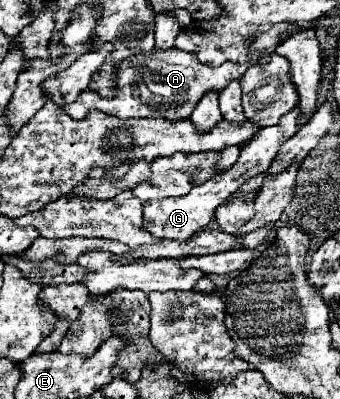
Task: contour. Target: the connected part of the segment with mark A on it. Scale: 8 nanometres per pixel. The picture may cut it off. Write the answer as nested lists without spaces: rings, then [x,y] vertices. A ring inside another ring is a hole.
[[[178,48],[170,50],[150,50],[136,56],[126,58],[118,64],[116,70],[116,86],[114,98],[104,98],[96,90],[84,90],[74,102],[64,104],[62,110],[70,114],[72,118],[84,118],[88,110],[102,110],[106,114],[112,114],[116,118],[188,118],[194,110],[194,106],[200,102],[202,94],[206,90],[222,90],[226,82],[240,78],[248,70],[250,62],[246,64],[234,64],[224,62],[216,68],[206,66],[198,62],[198,58],[192,52],[184,52]]]

